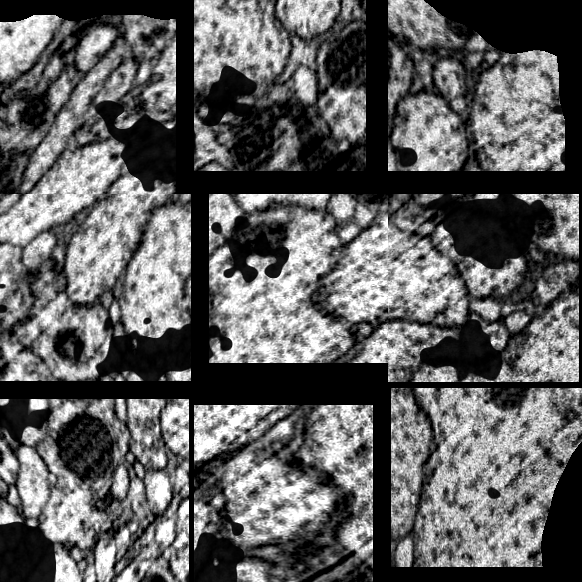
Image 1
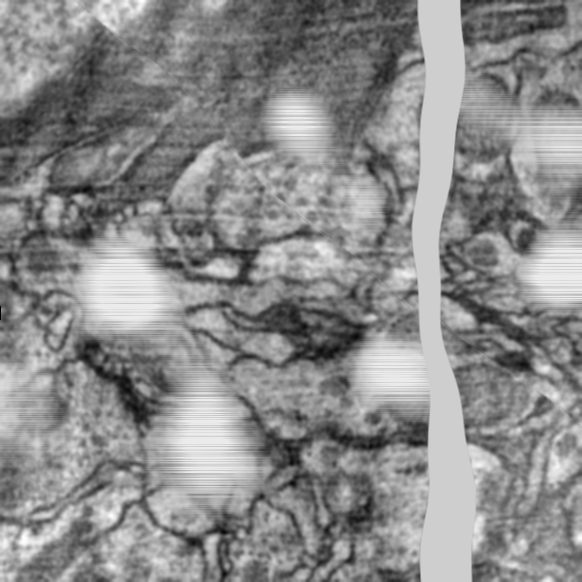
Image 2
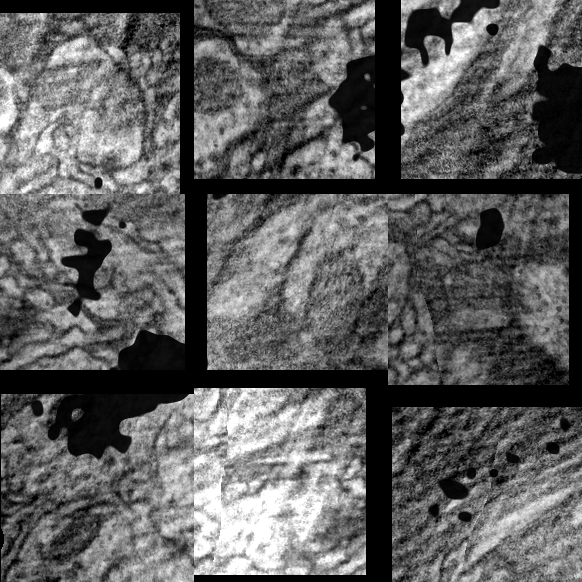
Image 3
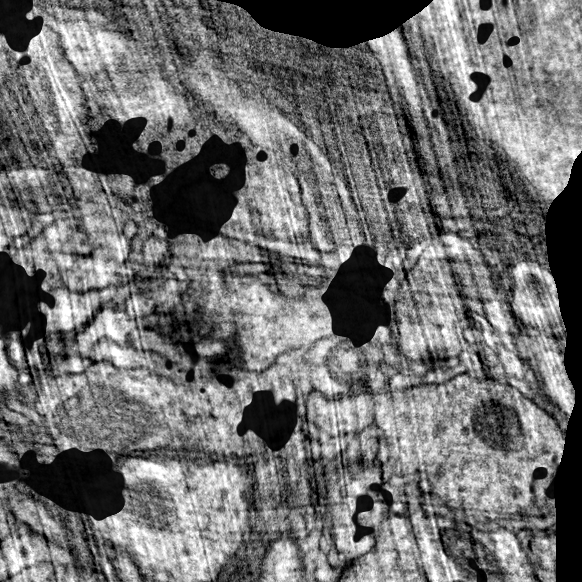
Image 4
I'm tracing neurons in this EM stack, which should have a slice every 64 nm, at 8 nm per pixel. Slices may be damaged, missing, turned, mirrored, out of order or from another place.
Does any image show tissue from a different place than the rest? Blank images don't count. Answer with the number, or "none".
1

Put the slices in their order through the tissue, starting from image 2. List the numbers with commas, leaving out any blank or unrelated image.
2, 4, 3

